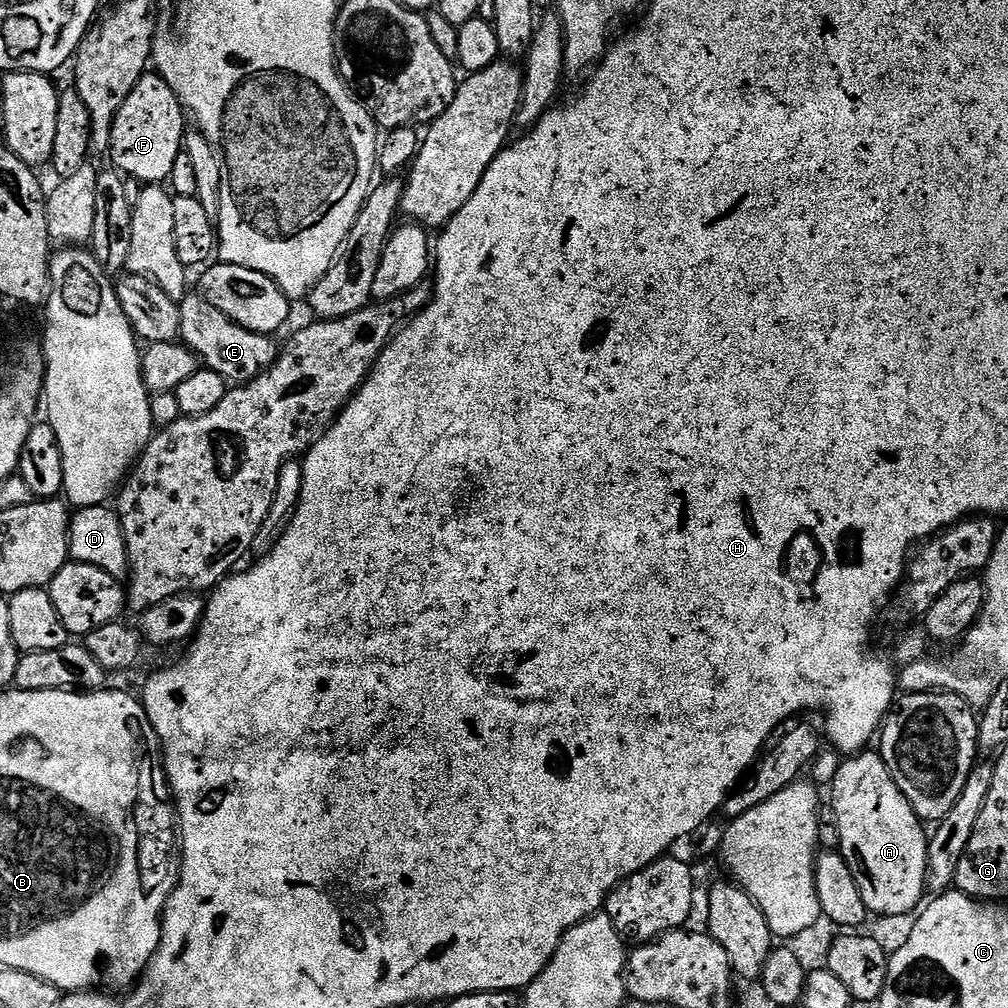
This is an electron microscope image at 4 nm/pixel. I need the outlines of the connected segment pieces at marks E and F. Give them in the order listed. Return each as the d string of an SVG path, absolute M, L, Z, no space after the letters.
M199 294L185 295L179 301L180 305L180 334L179 339L200 358L203 367L222 374L222 378L239 386L248 383L258 374L275 362L278 355L278 344L268 336L263 336L260 330L251 332L238 326L218 306L210 306L206 298Z
M146 74L134 86L134 90L130 90L130 98L126 98L126 102L122 102L122 110L118 110L118 114L114 118L112 133L110 134L110 146L108 152L117 169L125 177L133 176L139 183L144 186L156 186L161 182L167 181L174 170L174 162L178 158L184 146L184 133L186 125L184 125L184 116L186 120L186 109L181 104L180 99L174 94L174 90L170 90L170 86L162 79L159 74Z

